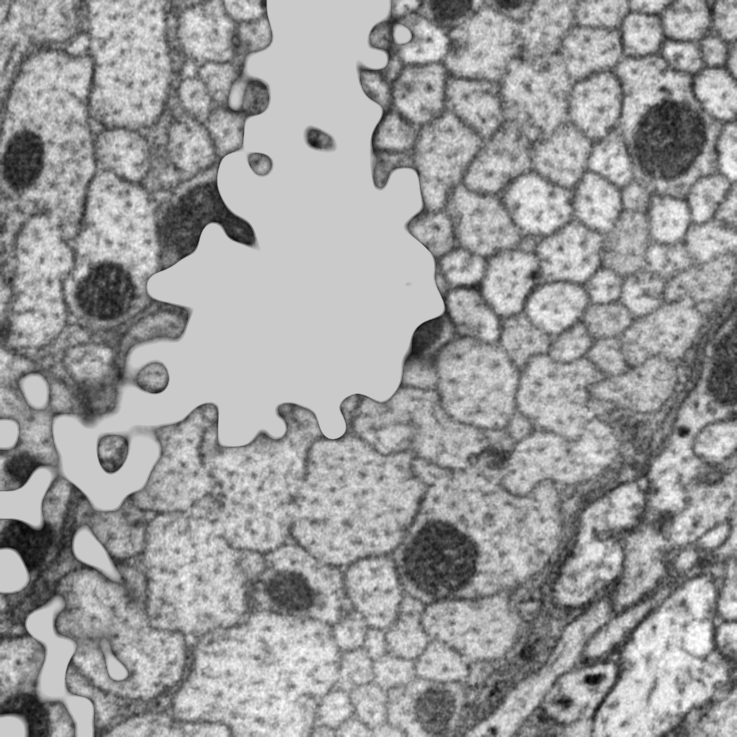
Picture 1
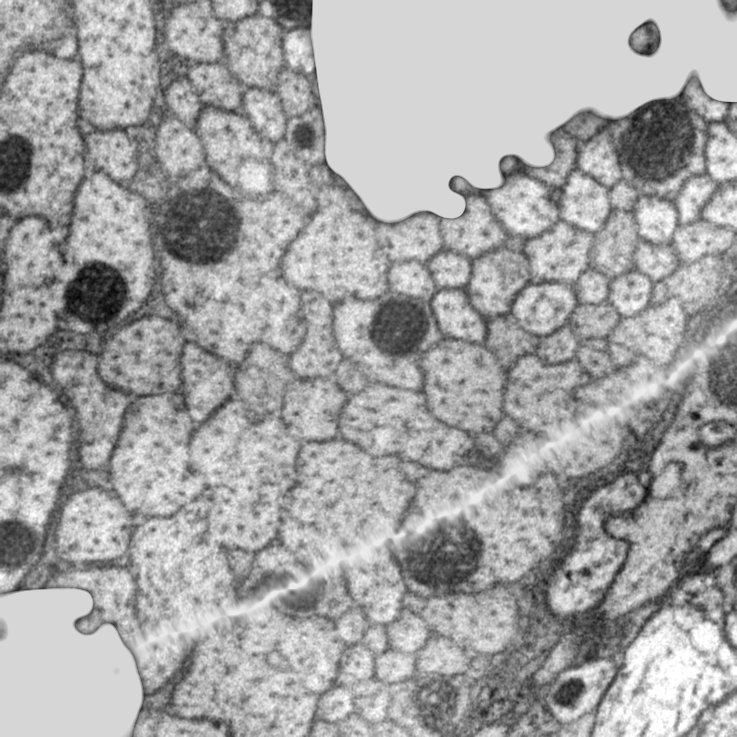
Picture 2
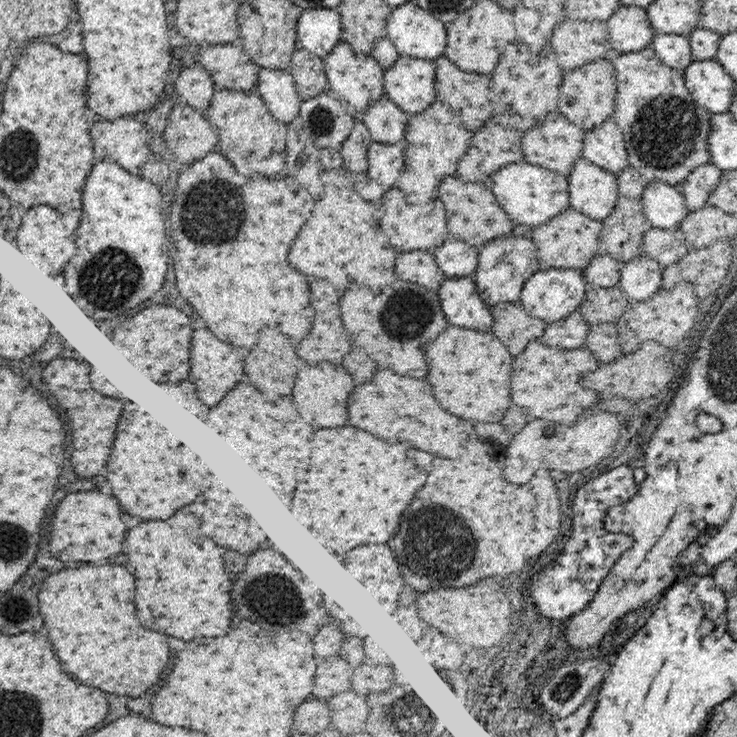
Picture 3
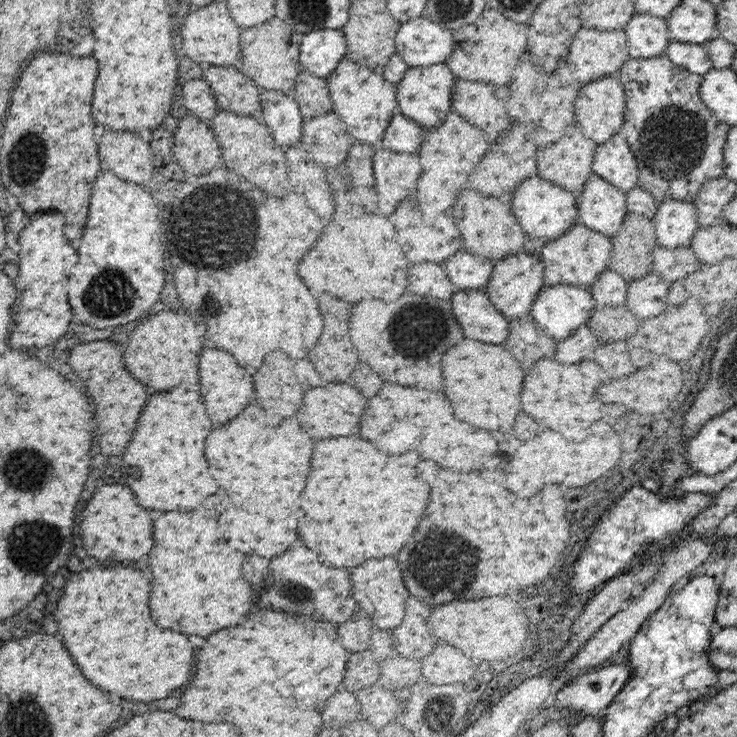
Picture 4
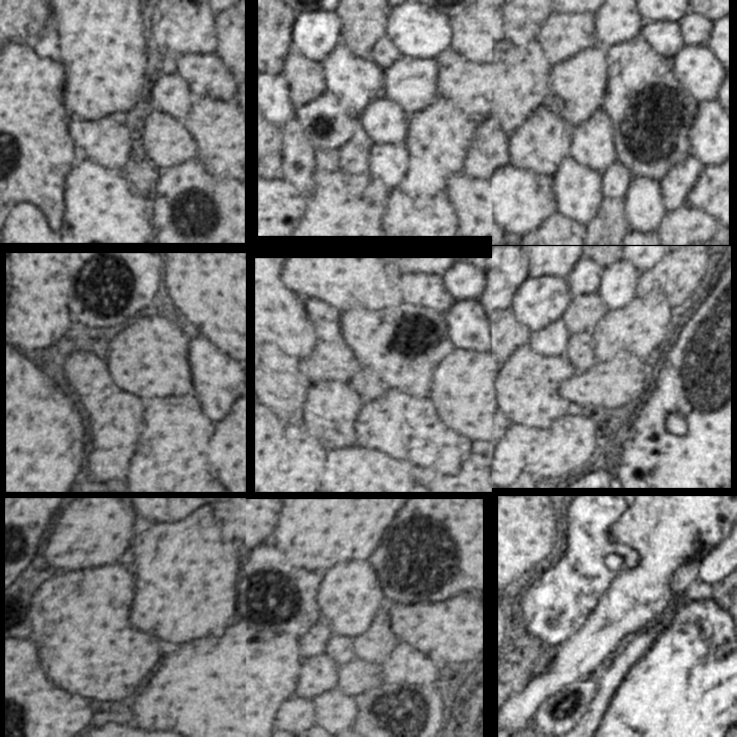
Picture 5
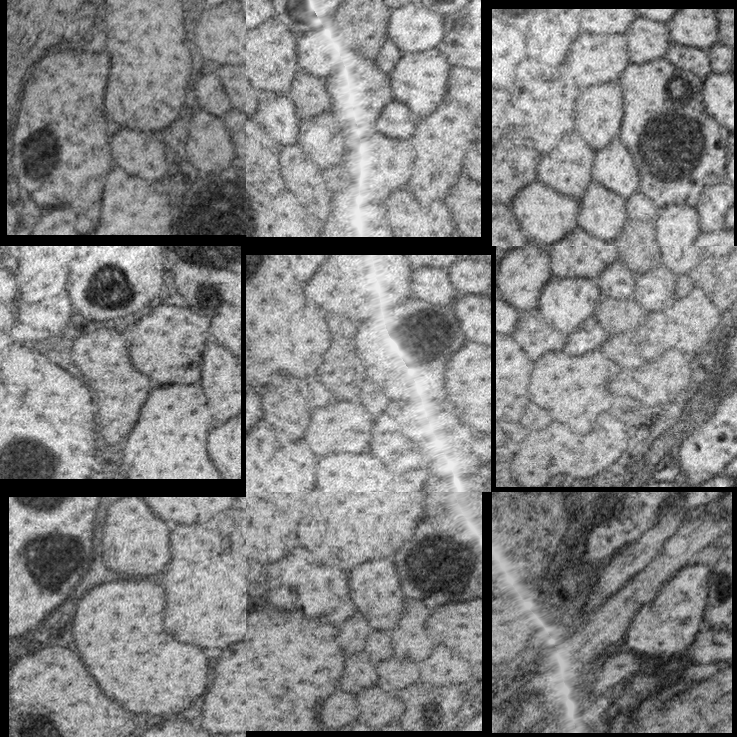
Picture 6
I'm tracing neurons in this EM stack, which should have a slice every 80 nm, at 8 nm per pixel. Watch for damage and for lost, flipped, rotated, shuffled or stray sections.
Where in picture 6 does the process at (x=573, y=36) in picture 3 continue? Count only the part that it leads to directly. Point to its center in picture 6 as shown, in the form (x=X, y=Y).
(x=595, y=60)

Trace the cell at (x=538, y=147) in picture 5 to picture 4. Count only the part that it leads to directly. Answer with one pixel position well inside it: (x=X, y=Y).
(x=569, y=163)

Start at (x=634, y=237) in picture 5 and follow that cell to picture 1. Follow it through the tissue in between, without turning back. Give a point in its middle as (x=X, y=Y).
(x=670, y=261)

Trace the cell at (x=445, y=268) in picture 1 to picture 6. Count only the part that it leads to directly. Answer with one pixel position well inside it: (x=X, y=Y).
(x=471, y=278)

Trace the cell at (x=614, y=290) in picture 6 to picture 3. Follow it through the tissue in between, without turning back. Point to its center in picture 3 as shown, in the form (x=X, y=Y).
(x=604, y=271)

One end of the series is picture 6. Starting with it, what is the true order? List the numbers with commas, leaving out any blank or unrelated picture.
6, 4, 1, 2, 3, 5

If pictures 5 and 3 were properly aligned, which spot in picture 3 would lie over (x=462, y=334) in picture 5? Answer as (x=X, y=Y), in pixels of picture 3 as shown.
(x=449, y=309)

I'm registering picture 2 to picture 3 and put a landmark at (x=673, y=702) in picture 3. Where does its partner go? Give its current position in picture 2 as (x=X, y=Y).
(x=672, y=706)

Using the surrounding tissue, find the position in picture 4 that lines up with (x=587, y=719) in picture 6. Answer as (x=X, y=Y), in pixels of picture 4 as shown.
(x=598, y=729)

